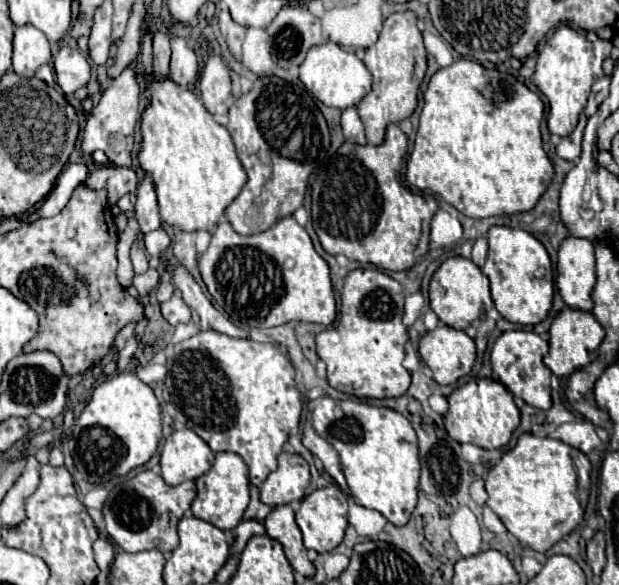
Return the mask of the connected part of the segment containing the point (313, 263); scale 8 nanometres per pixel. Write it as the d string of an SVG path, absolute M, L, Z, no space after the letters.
M292 216L254 236L240 236L228 222L220 222L198 268L208 292L240 328L272 328L294 320L328 326L336 320L330 268Z

